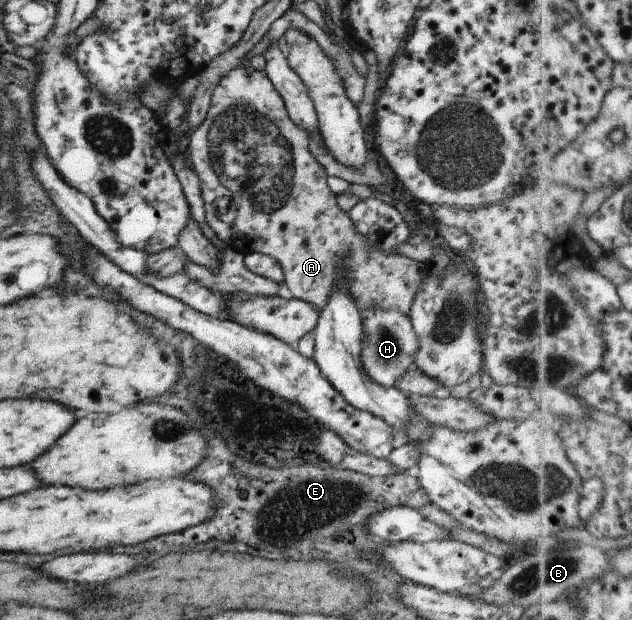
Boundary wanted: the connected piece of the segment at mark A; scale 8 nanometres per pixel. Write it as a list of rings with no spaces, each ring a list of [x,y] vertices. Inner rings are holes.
[[[239,66],[230,69],[222,78],[221,81],[214,87],[208,111],[203,122],[196,125],[196,128],[191,131],[187,151],[187,161],[189,165],[195,170],[197,178],[200,181],[200,190],[204,201],[204,218],[208,228],[215,232],[215,235],[224,243],[225,247],[232,248],[236,252],[243,254],[250,254],[251,252],[262,253],[272,257],[282,269],[284,275],[284,283],[287,289],[293,295],[293,298],[308,303],[317,313],[319,313],[328,303],[332,286],[334,285],[334,278],[338,267],[346,274],[344,277],[344,289],[349,292],[348,294],[354,301],[357,311],[359,313],[368,310],[375,306],[379,310],[394,309],[400,311],[402,314],[407,315],[410,310],[410,305],[416,296],[416,291],[420,288],[422,275],[424,274],[425,265],[422,262],[416,262],[401,254],[385,253],[382,249],[376,248],[365,236],[362,236],[357,228],[353,225],[349,214],[346,211],[341,211],[336,204],[336,195],[331,193],[328,188],[327,176],[321,165],[315,160],[307,150],[309,145],[306,131],[298,126],[286,112],[284,101],[269,81],[264,70],[256,70],[247,66]],[[231,208],[236,210],[235,218],[230,224],[221,222],[218,218],[225,215],[226,211]]]

